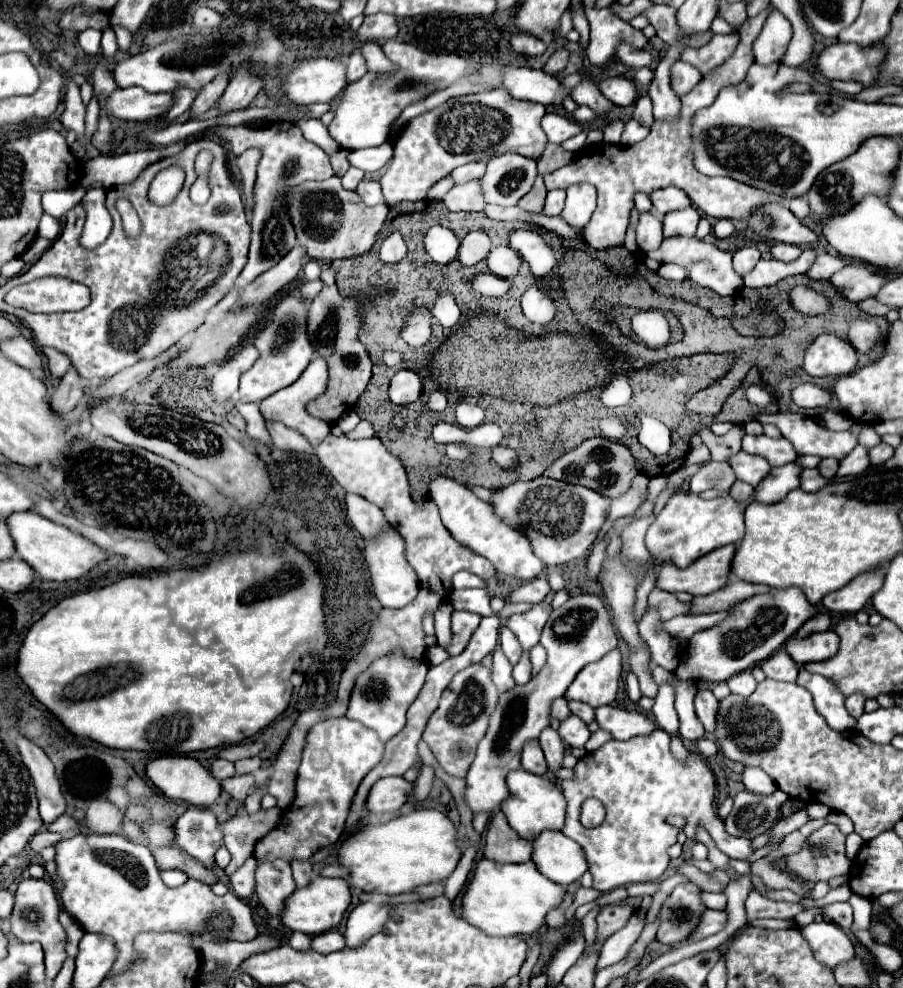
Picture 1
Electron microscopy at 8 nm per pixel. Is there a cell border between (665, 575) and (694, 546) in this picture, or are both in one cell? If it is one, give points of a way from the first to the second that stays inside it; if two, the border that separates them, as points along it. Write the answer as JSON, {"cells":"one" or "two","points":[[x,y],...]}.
{"cells":"two","points":[[656,566],[671,562],[676,564],[677,567],[685,568],[694,560],[700,559],[700,556],[713,552],[716,548],[734,544]]}

